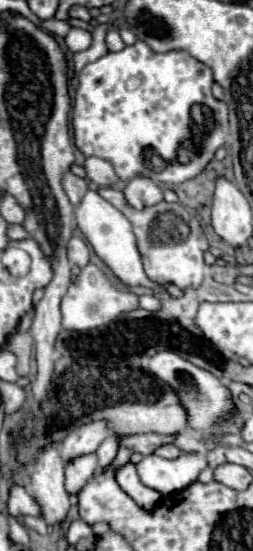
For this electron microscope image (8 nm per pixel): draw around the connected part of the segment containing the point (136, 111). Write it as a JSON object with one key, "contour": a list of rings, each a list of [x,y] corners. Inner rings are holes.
{"contour":[[[142,40],[126,46],[122,52],[108,52],[96,62],[86,64],[78,74],[78,90],[72,110],[76,146],[84,156],[108,160],[124,182],[138,172],[156,182],[186,182],[206,168],[228,134],[228,106],[224,100],[212,96],[212,82],[210,68],[186,52],[156,54],[148,44],[142,44]],[[156,154],[168,162],[168,168],[156,168]]]}

